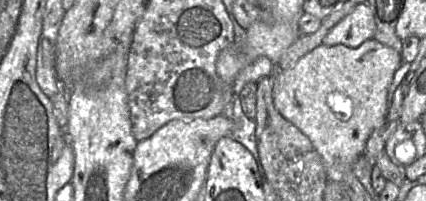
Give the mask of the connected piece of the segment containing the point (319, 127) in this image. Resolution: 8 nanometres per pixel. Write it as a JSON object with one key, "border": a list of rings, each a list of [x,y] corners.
{"border":[[[371,38],[357,48],[321,44],[292,68],[276,71],[274,106],[310,139],[325,165],[328,180],[340,183],[341,173],[328,166],[335,162],[353,165],[364,154],[373,131],[385,124],[388,89],[402,63],[400,53]]]}

